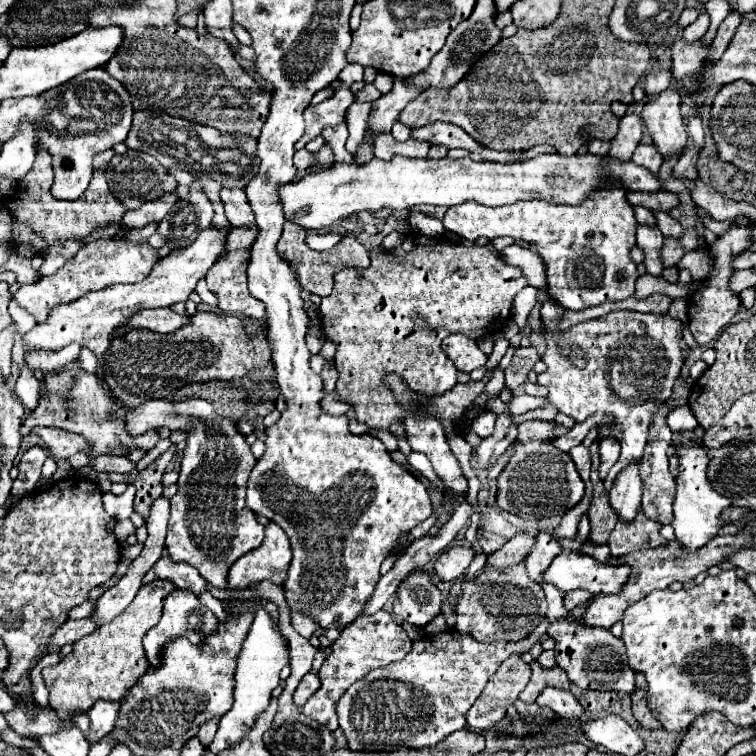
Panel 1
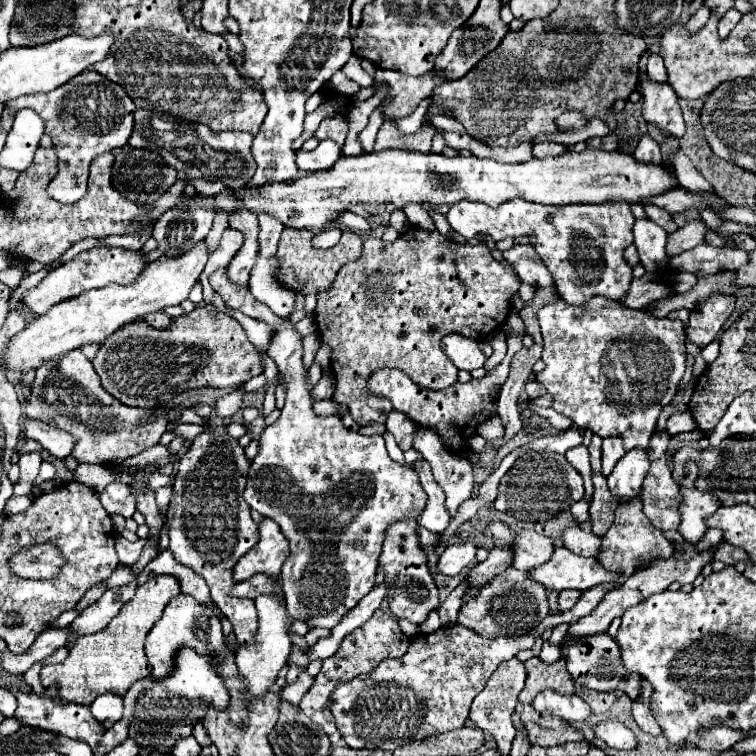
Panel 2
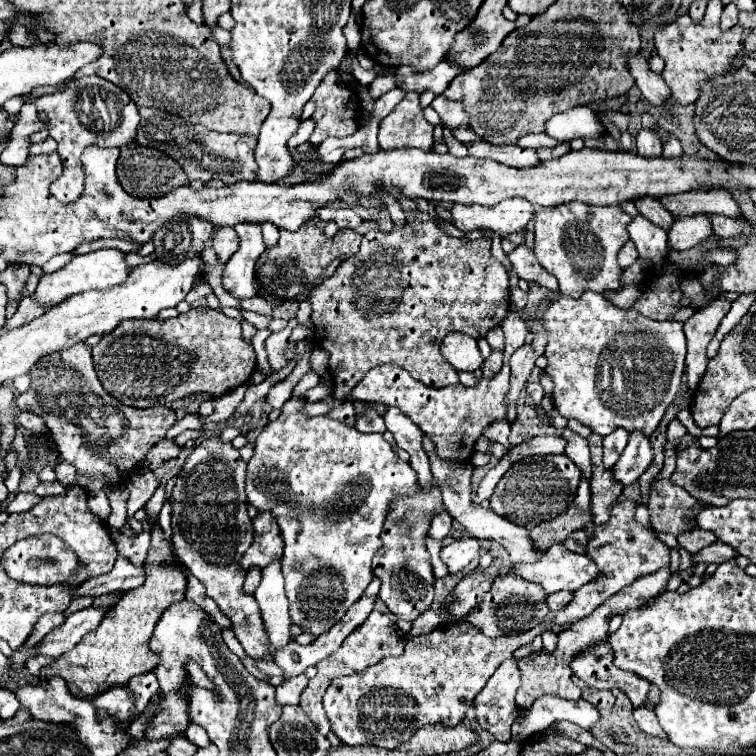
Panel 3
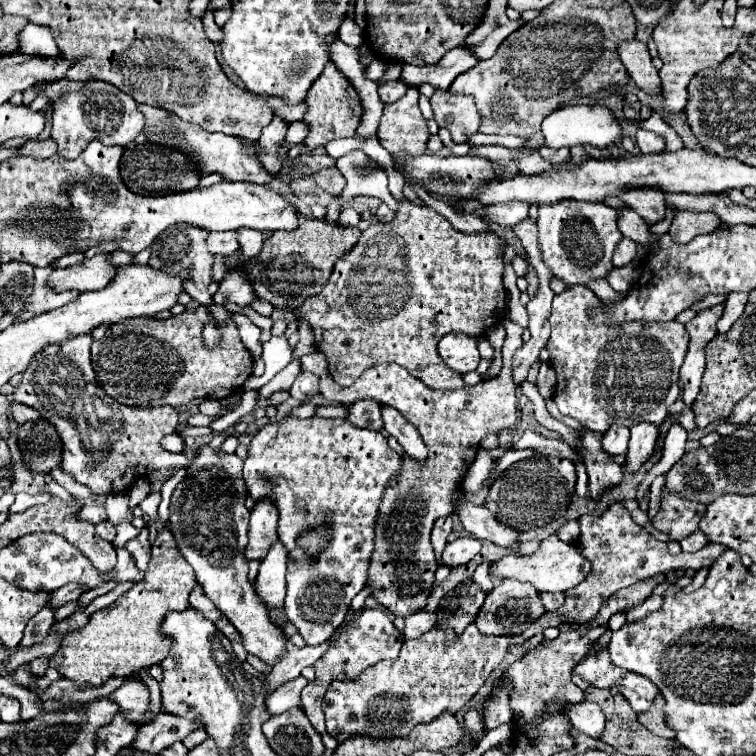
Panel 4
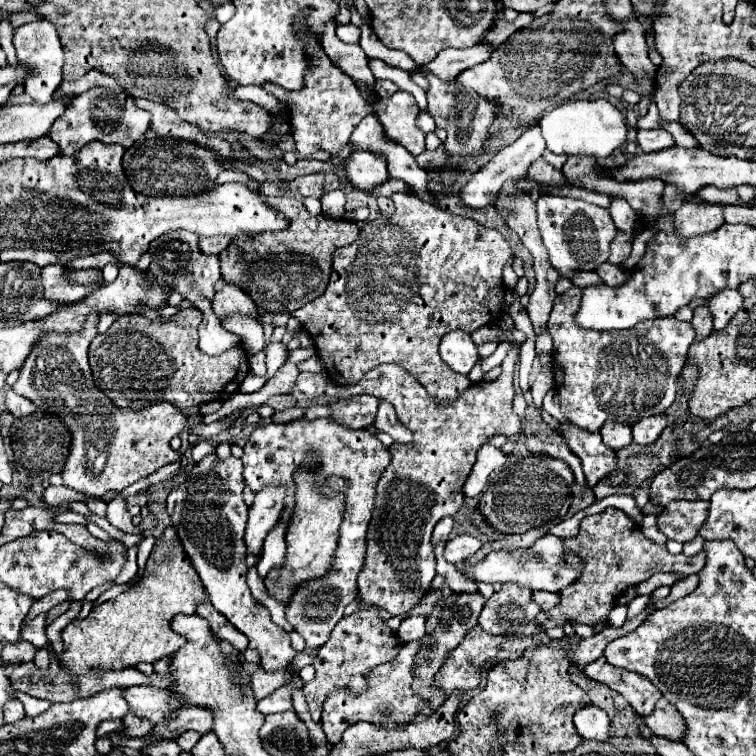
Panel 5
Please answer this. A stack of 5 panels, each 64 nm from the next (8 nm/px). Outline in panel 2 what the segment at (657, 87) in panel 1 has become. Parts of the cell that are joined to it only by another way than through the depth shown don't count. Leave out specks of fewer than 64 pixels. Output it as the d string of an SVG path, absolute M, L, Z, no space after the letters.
M651 54L647 63L647 74L655 82L667 82L664 60L659 54Z

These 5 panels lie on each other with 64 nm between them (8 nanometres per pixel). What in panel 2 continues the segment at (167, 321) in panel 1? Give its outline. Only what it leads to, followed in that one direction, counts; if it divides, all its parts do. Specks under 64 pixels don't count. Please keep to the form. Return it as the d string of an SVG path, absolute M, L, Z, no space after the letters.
M154 312L154 314L148 314L146 316L146 322L154 328L168 328L170 324L170 316L166 316L164 312Z

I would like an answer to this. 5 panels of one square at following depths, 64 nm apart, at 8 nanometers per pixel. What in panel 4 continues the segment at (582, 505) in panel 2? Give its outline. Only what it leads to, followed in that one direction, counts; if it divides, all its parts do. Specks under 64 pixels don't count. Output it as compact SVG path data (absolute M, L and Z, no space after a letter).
M580 466L580 470L576 470L578 474L578 482L576 482L576 494L582 498L582 496L588 496L588 476L586 476L586 470L584 466Z

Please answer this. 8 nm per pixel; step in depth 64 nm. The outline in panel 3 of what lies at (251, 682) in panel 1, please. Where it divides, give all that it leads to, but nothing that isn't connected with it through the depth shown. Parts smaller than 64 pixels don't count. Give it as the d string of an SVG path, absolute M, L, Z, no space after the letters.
M274 560L262 570L262 580L254 592L254 598L262 610L264 626L270 638L270 652L264 660L274 660L274 654L290 642L290 614L288 600L284 594L284 576L280 572L280 560Z

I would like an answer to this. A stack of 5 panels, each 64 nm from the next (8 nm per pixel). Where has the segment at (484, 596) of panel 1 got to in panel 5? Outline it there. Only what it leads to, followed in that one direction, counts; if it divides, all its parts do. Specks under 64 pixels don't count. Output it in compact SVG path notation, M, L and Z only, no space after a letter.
M502 584L490 600L486 600L478 624L488 634L518 636L524 626L536 618L540 606L530 598L530 588L520 588L516 584Z

